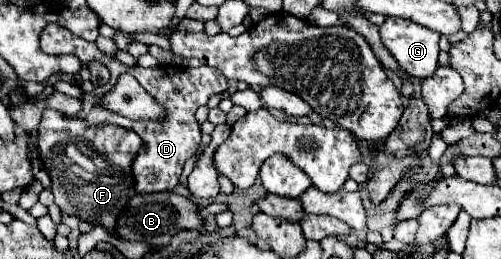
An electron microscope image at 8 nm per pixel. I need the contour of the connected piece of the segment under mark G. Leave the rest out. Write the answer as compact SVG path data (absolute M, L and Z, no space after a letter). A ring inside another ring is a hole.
M386 18L386 22L380 26L380 36L382 36L384 46L390 50L390 54L396 58L396 62L408 76L422 80L434 74L434 70L438 68L438 52L440 52L438 32L418 26L414 22L406 22L404 18Z

